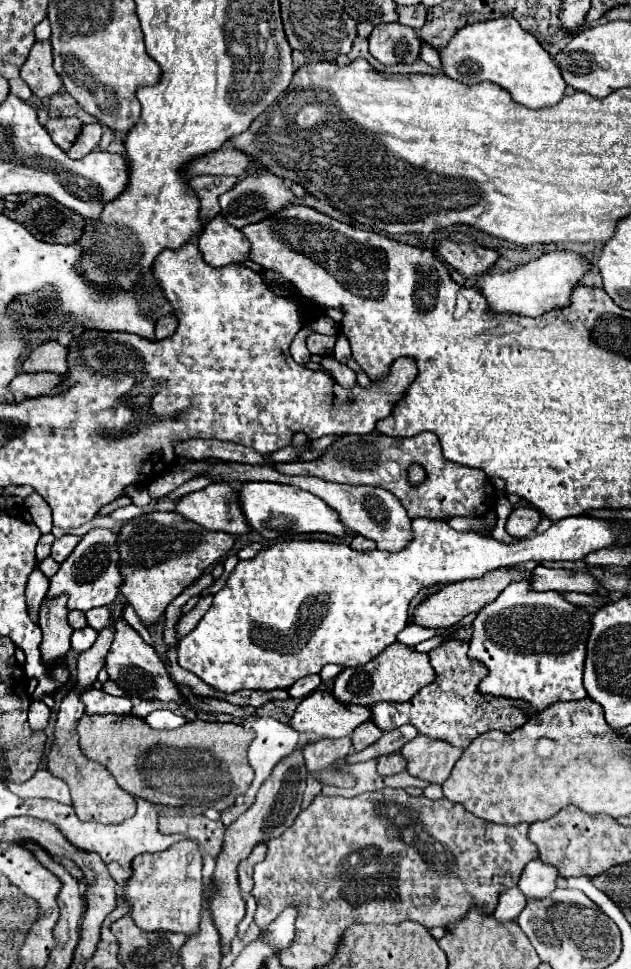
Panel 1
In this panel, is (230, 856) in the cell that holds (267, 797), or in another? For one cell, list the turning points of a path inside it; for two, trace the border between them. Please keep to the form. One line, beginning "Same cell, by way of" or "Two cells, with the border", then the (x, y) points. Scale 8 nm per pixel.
Same cell, by way of (248, 839)

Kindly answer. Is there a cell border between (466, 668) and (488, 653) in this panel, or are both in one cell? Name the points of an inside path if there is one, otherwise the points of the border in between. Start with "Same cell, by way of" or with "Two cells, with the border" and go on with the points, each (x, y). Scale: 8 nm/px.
Two cells, with the border (469, 642), (468, 656), (474, 660), (479, 660), (487, 667), (487, 676), (479, 685), (480, 692), (483, 692), (485, 695), (519, 699)

